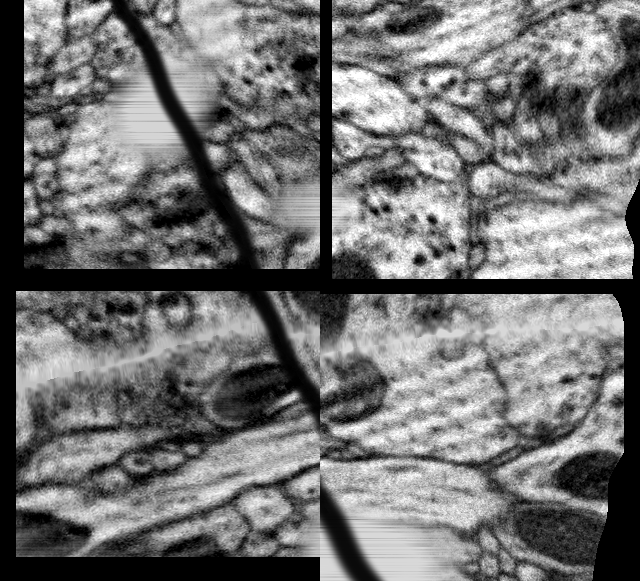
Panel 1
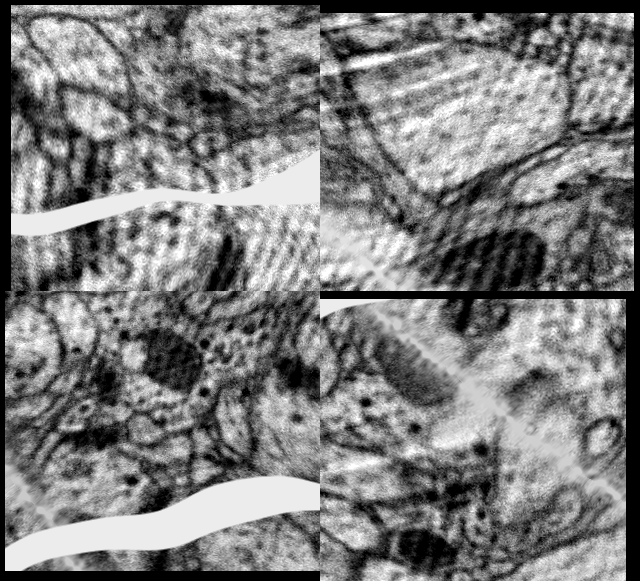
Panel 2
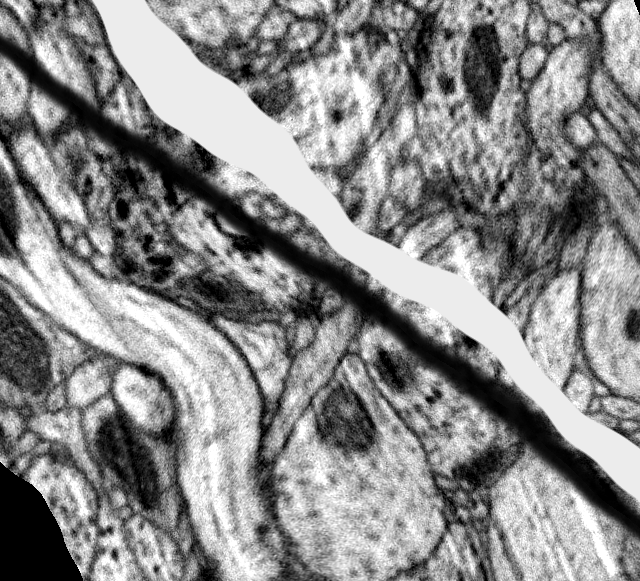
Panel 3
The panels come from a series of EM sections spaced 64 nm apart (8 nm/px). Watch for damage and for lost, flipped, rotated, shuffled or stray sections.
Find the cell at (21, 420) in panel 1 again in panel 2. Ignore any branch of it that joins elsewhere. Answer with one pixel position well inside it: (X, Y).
(346, 522)

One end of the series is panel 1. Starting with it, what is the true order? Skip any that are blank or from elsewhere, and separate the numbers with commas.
1, 3, 2

